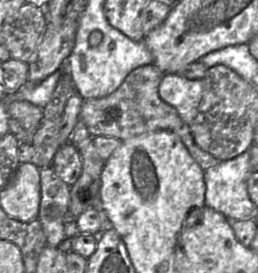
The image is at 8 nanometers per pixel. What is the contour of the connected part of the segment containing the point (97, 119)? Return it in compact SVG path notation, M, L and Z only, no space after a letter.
M154 64L140 66L131 71L112 94L103 98L84 99L79 119L84 122L90 135L114 137L121 141L158 130L167 130L180 137L193 159L205 171L221 161L197 146L189 125L185 124L177 110L164 102L158 92L163 73Z

